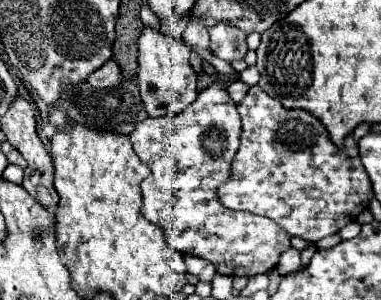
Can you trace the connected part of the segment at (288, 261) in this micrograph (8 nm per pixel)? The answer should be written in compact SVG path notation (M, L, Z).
M290 247L288 251L284 251L284 253L280 255L278 265L276 265L276 269L278 269L280 275L286 275L286 273L290 273L290 271L296 271L298 267L300 267L300 251L294 249L294 247Z

